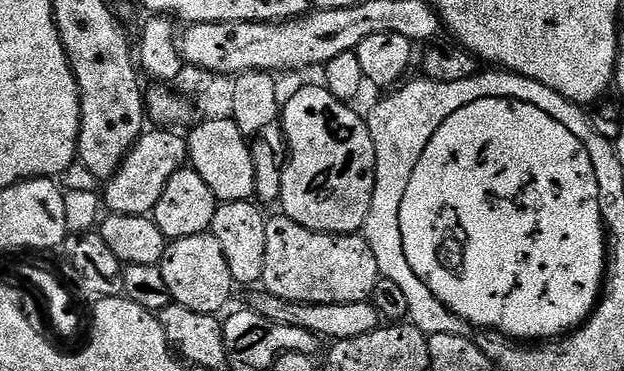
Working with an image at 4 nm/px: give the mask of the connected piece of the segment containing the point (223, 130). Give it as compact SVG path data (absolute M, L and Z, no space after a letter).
M207 119L192 129L186 136L190 166L213 189L219 203L251 201L256 198L253 153L248 136L241 133L234 119Z

